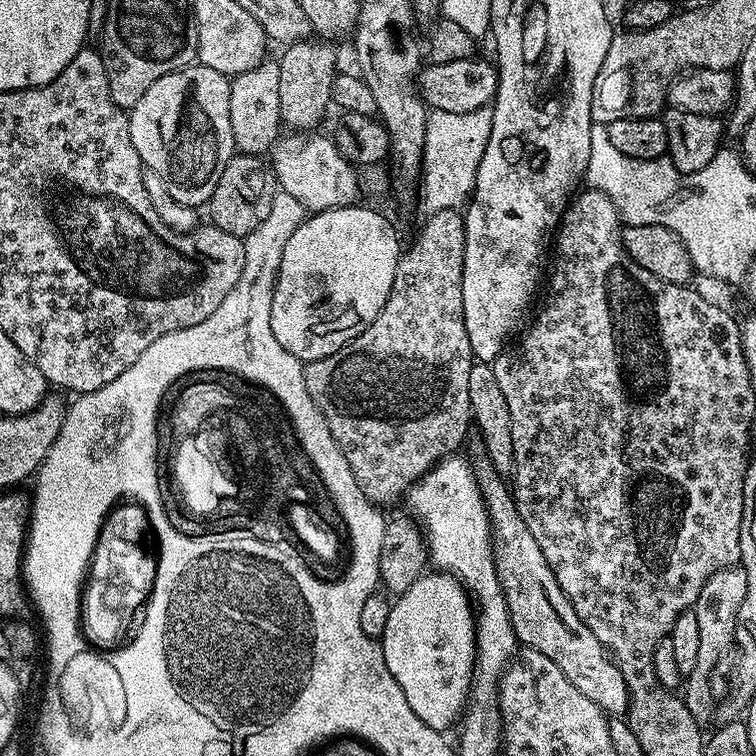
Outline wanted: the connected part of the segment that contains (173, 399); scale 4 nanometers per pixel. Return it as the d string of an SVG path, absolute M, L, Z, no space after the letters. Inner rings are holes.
M209 370L207 372L190 372L180 377L164 395L164 403L160 410L158 425L160 441L158 442L158 461L161 481L168 482L177 476L185 480L184 488L161 487L160 497L164 503L170 522L178 531L186 536L205 536L207 532L229 532L239 525L241 529L250 530L254 536L267 536L276 528L276 524L284 524L280 516L288 512L288 508L280 508L284 504L284 492L272 500L272 492L268 496L260 496L260 488L268 488L268 480L276 476L308 476L312 480L312 468L292 468L288 460L312 460L308 448L304 448L304 440L300 440L298 430L288 421L283 406L274 398L272 392L235 376L232 372ZM229 448L228 464L220 464L220 452Z

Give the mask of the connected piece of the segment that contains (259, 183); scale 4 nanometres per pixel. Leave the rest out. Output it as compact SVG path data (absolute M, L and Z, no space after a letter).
M234 154L230 162L226 162L226 170L222 170L218 186L214 186L214 194L207 202L206 211L216 230L243 238L264 221L266 214L270 214L277 191L273 171L261 157Z

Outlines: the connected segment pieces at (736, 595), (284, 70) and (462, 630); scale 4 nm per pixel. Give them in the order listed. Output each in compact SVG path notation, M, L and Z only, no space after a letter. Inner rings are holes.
M737 566L718 570L718 574L710 574L710 578L702 586L702 594L698 594L694 611L698 618L699 645L698 662L694 670L687 673L686 687L682 692L684 705L694 714L694 718L701 726L707 725L707 720L713 719L718 707L717 697L712 687L712 674L717 671L720 655L731 649L734 644L734 630L738 618L738 606L742 606L742 597L746 594L746 574L743 568ZM688 684L688 689L687 688Z
M324 38L297 40L283 49L278 56L278 98L280 118L292 130L312 130L332 104L332 83L338 75L335 43Z
M439 570L429 571L419 576L410 586L410 590L391 601L390 618L386 618L386 630L382 637L382 647L386 666L394 674L394 682L402 686L410 710L434 730L442 733L461 719L470 699L472 671L476 665L476 614L470 593L455 576Z

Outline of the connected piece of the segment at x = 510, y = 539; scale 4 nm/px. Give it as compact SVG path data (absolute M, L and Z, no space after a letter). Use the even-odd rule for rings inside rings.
M469 435L466 441L467 448L472 473L476 476L490 518L494 566L504 591L506 606L510 610L510 622L517 641L525 648L538 650L538 654L546 654L546 658L550 658L550 662L554 662L554 666L558 666L558 670L562 670L562 674L566 674L566 678L570 678L570 682L574 682L574 686L578 686L578 690L582 690L582 694L586 694L586 698L590 698L590 702L594 702L609 717L623 717L628 710L628 687L624 675L618 670L616 661L612 659L608 649L602 646L602 642L594 638L586 622L578 618L570 598L566 598L562 586L558 586L558 578L554 578L554 570L550 570L550 562L546 562L546 554L542 554L534 534L530 534L526 522L522 522L522 514L518 514L509 481L501 476L498 469L490 462L483 440L479 435Z

